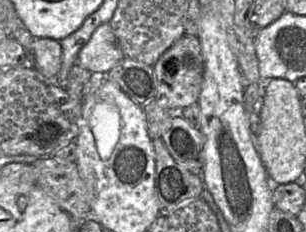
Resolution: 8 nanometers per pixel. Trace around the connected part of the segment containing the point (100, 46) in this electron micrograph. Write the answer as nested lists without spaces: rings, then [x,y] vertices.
[[[109,22],[98,26],[89,41],[79,51],[77,64],[90,72],[107,74],[125,57]]]

